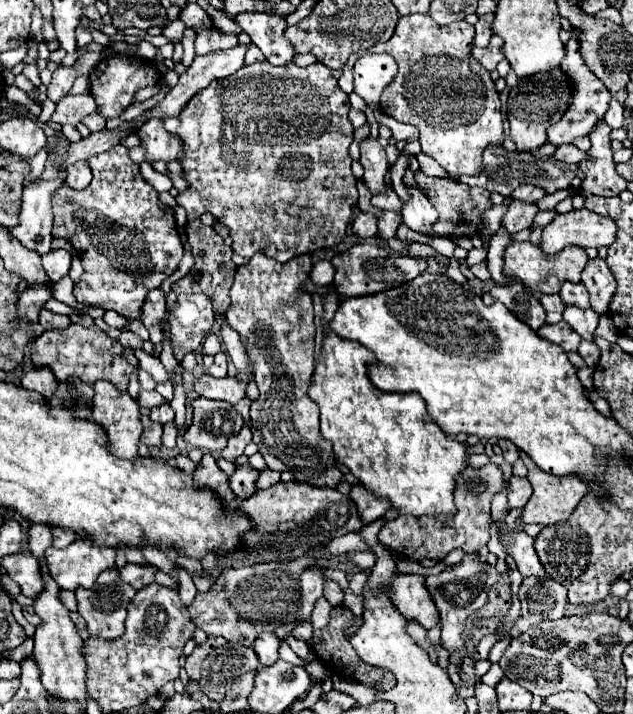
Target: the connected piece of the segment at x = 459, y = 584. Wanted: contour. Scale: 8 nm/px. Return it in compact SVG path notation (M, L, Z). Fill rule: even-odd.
M465 553L463 561L459 565L447 567L445 571L437 573L437 575L429 575L427 577L427 589L431 591L439 615L441 615L441 637L443 637L443 647L447 651L457 651L463 649L463 639L461 633L465 629L465 619L481 609L487 603L487 591L491 585L495 585L501 579L501 573L489 565L479 553Z

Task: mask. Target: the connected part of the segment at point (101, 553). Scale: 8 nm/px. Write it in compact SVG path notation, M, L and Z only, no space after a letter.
M79 537L65 549L47 547L45 563L59 589L93 587L99 573L115 567L115 549L91 547L91 541Z

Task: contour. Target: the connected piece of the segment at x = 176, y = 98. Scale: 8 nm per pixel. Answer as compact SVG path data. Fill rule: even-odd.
M237 45L227 51L215 51L209 55L195 57L193 65L179 75L179 83L165 95L163 101L159 101L151 111L145 111L147 121L153 119L167 119L167 117L177 117L183 107L189 103L189 99L205 89L211 81L229 77L243 67L243 57L245 57L247 45Z

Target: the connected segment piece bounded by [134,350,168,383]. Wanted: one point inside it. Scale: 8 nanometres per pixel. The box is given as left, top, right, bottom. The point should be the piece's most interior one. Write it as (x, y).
(152, 365)

